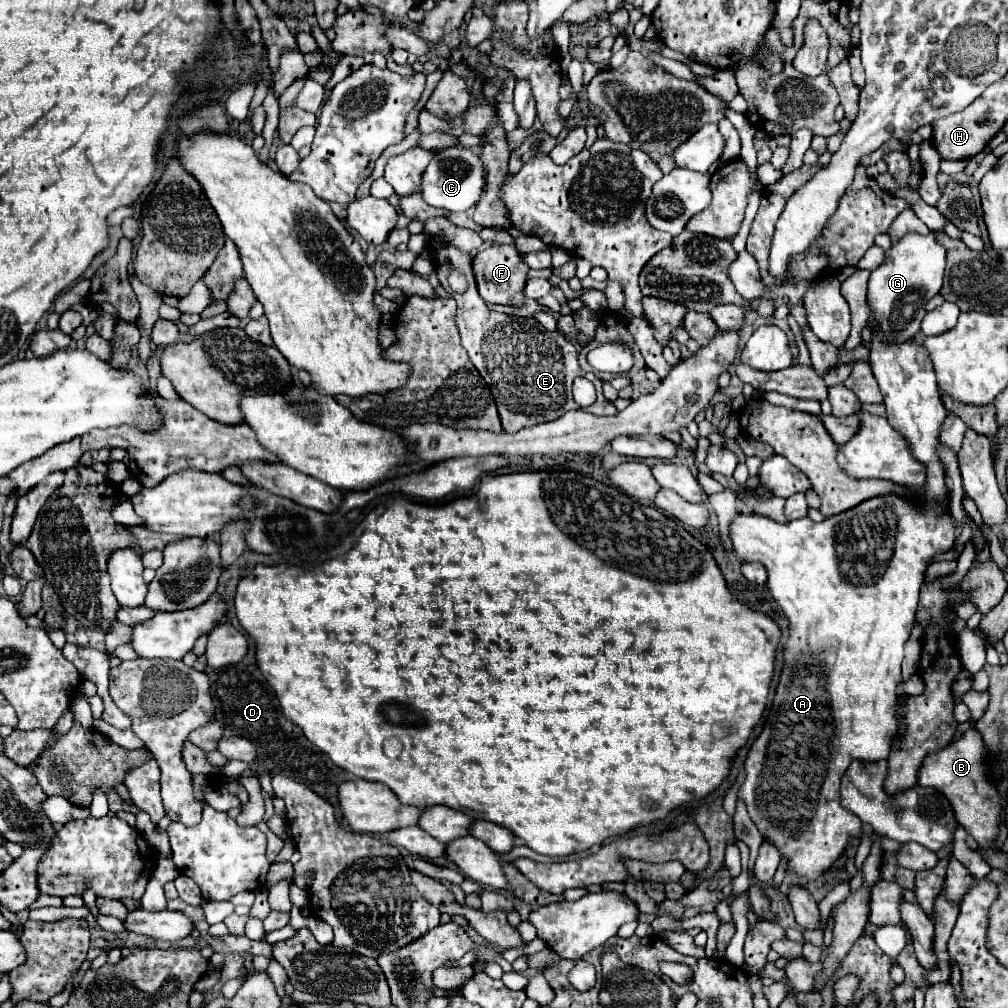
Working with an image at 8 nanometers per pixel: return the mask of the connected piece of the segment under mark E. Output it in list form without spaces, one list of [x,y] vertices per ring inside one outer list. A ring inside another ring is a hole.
[[[430,238],[428,244],[432,250],[436,250],[434,262],[436,262],[440,284],[458,302],[456,324],[460,330],[462,346],[466,348],[474,368],[490,386],[506,432],[514,434],[532,424],[554,420],[556,416],[562,416],[568,410],[578,410],[578,404],[572,398],[572,380],[576,376],[584,376],[592,380],[596,386],[598,398],[594,406],[586,408],[588,412],[600,414],[600,416],[612,416],[618,412],[614,404],[604,398],[602,382],[594,374],[582,372],[582,368],[578,368],[578,348],[572,340],[568,340],[562,332],[544,330],[542,324],[534,318],[528,320],[528,318],[518,318],[518,316],[508,316],[508,314],[488,310],[486,302],[478,296],[474,274],[470,270],[472,256],[460,252],[458,248],[448,244],[444,238]],[[450,272],[458,272],[466,276],[468,280],[466,292],[454,292],[448,286]]]

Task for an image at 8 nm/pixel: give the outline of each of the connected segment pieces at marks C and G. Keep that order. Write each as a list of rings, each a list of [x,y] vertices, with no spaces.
[[[444,148],[434,154],[430,164],[422,174],[420,194],[422,198],[436,208],[444,208],[450,212],[464,212],[480,200],[484,190],[484,168],[480,158],[468,148]]]
[[[914,232],[906,234],[886,252],[884,264],[872,272],[870,282],[868,282],[868,308],[870,308],[868,328],[872,332],[874,332],[874,328],[880,328],[884,332],[884,344],[904,344],[920,332],[922,318],[926,316],[924,306],[942,288],[944,264],[946,264],[946,250],[936,242],[934,232],[930,232],[926,236],[920,236],[920,234],[914,234]]]

